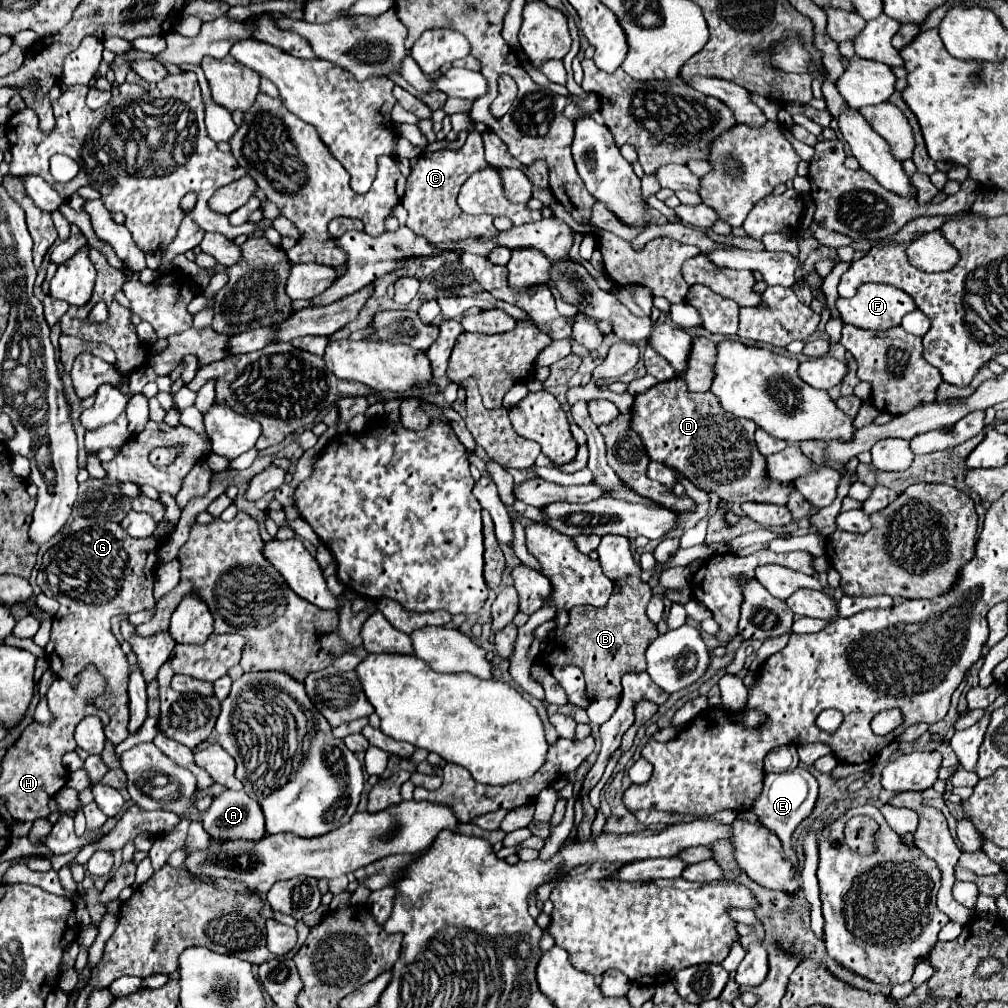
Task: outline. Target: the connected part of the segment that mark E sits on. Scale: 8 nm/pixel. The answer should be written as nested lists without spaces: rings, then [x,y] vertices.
[[[798,766],[796,770],[788,770],[788,772],[782,772],[782,774],[766,774],[764,790],[752,806],[752,812],[760,818],[760,822],[782,840],[786,856],[792,860],[792,864],[794,864],[792,868],[796,868],[796,870],[800,868],[800,860],[798,860],[798,854],[792,848],[792,832],[796,830],[796,826],[804,818],[808,818],[808,814],[812,812],[812,808],[816,804],[816,798],[818,798],[816,778],[806,768]]]

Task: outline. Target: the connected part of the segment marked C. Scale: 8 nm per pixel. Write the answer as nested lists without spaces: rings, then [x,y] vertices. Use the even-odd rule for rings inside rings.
[[[470,132],[460,150],[430,150],[422,154],[408,176],[406,192],[402,196],[402,206],[408,210],[406,226],[426,238],[432,246],[462,242],[462,240],[492,240],[500,232],[492,224],[492,216],[468,216],[456,204],[458,190],[466,178],[478,170],[486,168],[484,142],[478,132]]]

